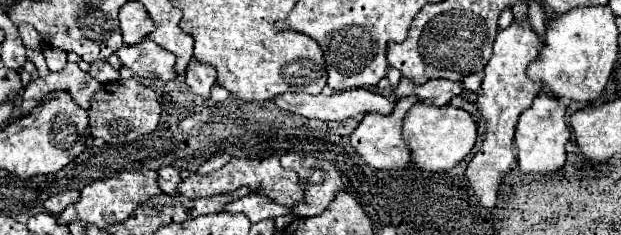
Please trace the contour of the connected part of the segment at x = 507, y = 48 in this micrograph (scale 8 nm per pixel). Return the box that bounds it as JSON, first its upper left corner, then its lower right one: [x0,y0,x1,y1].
[466,17,542,209]

